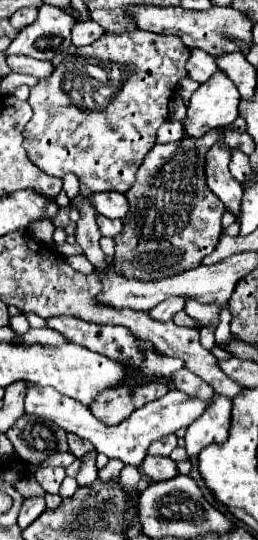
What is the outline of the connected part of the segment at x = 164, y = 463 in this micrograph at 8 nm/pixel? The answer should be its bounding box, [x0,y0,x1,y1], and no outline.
[143,456,177,480]

